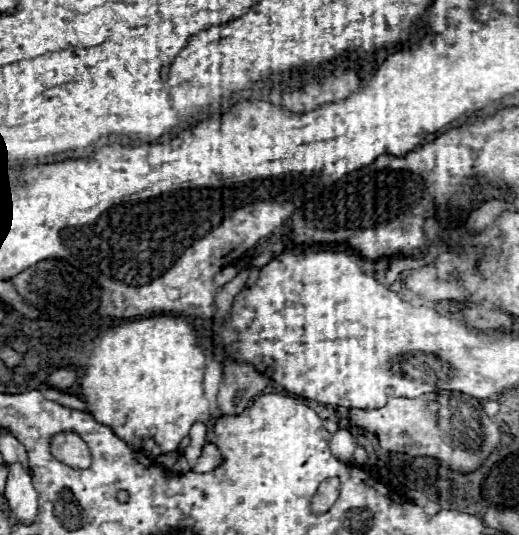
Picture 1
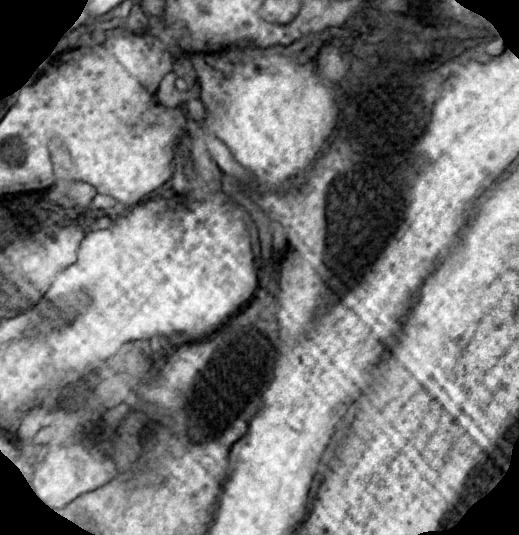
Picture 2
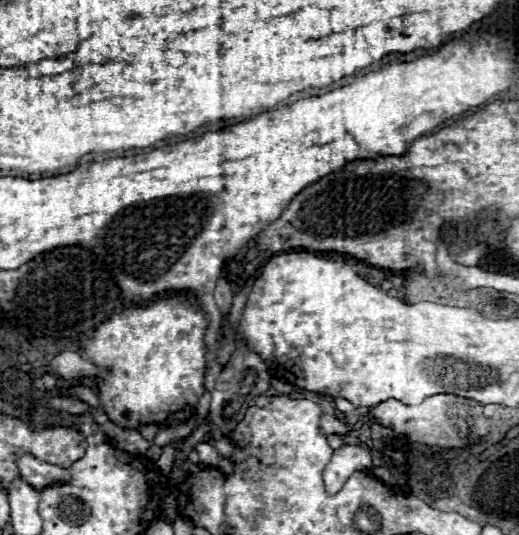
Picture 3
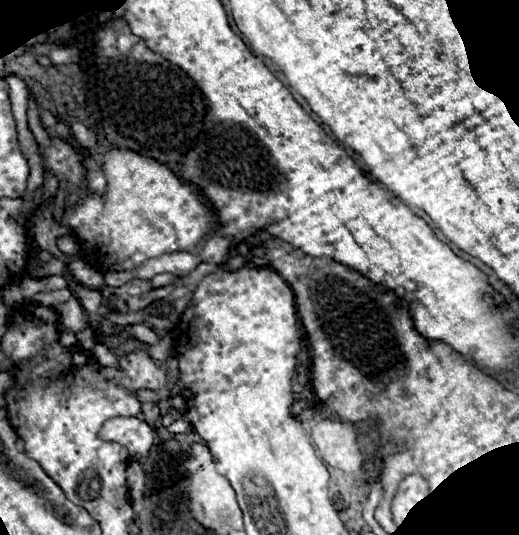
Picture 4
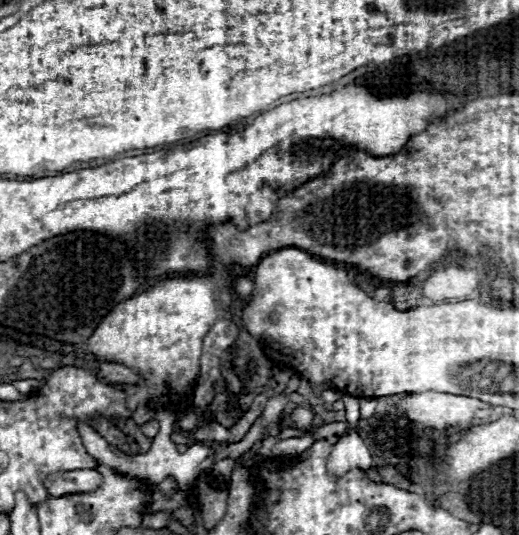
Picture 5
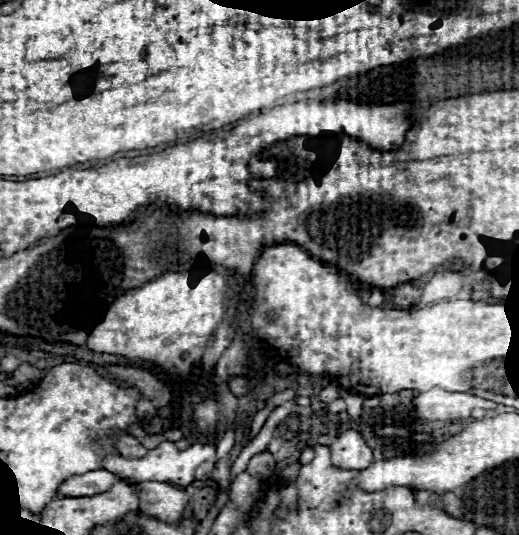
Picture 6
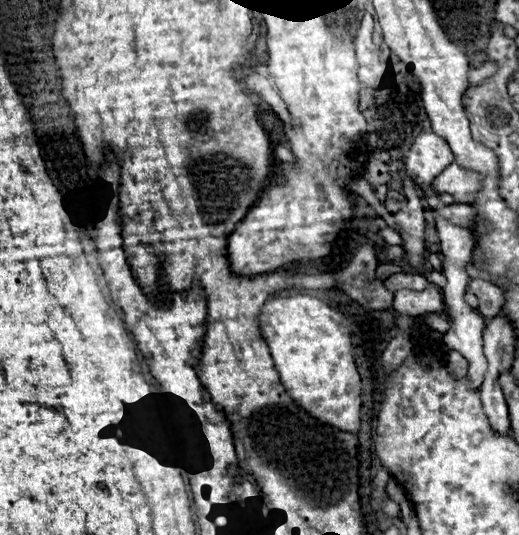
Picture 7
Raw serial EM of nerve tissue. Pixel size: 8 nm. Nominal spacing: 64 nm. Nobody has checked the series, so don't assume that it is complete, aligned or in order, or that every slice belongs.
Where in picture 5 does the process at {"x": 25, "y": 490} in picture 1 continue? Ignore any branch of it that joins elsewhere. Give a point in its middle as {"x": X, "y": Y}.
{"x": 24, "y": 519}

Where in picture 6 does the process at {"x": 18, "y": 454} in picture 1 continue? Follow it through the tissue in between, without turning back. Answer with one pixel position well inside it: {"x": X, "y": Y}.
{"x": 96, "y": 481}

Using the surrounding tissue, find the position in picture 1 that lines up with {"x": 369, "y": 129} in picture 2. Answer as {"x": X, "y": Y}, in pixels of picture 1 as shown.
{"x": 85, "y": 295}

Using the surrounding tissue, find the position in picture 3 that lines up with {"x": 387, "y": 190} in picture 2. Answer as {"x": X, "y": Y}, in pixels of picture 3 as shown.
{"x": 113, "y": 238}

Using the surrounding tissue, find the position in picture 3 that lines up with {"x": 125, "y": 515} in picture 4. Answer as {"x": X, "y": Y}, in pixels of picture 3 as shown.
{"x": 415, "y": 502}

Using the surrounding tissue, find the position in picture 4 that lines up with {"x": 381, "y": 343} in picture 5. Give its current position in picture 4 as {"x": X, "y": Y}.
{"x": 249, "y": 410}

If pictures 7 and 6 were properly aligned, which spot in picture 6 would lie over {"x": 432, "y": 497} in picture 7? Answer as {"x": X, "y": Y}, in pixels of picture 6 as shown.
{"x": 11, "y": 412}

